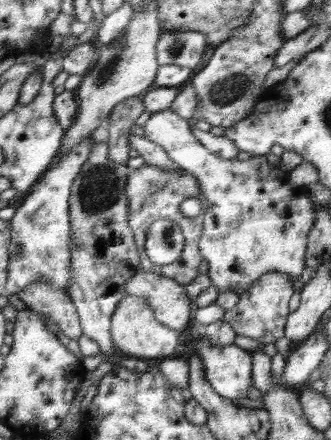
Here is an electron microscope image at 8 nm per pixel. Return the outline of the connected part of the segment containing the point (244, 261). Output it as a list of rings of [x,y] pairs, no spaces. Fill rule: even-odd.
[[[171,108],[163,110],[162,112],[151,113],[150,118],[148,118],[139,132],[148,140],[159,144],[179,168],[190,171],[198,178],[200,185],[202,185],[202,197],[204,200],[204,210],[202,212],[203,234],[199,242],[199,249],[203,255],[203,260],[208,262],[209,269],[207,274],[212,282],[212,286],[215,286],[219,293],[233,292],[240,296],[251,289],[261,277],[264,277],[265,274],[271,272],[283,272],[284,274],[292,274],[296,278],[300,277],[302,270],[304,270],[304,252],[307,252],[307,238],[310,236],[310,232],[315,226],[315,208],[313,202],[310,202],[310,198],[304,198],[304,196],[298,194],[296,190],[280,190],[282,186],[288,186],[288,184],[290,184],[290,182],[288,182],[289,172],[286,172],[285,169],[282,170],[280,165],[270,166],[266,159],[266,155],[254,155],[247,160],[228,160],[220,158],[219,155],[215,155],[212,151],[209,151],[199,139],[195,138],[195,135],[192,134],[191,127],[188,125],[188,121],[185,118],[178,116]]]

